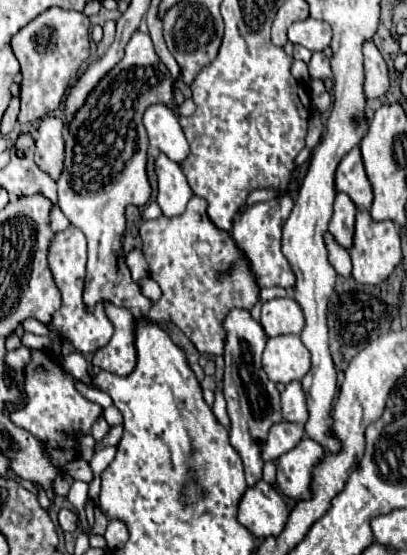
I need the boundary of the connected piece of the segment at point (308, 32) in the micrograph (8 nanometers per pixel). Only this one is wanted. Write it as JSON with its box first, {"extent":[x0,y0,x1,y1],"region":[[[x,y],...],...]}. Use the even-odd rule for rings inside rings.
{"extent":[288,17,332,51],"region":[[[308,17],[306,21],[298,21],[288,29],[288,39],[310,51],[324,51],[332,41],[332,27],[324,21]]]}

